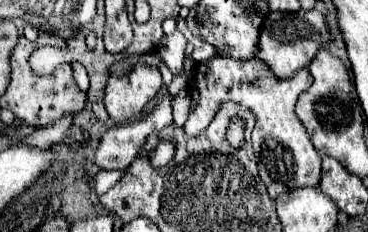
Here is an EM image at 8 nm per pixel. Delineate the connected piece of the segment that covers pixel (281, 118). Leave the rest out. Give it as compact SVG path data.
M215 57L205 63L199 63L189 83L191 93L191 111L185 123L187 135L199 135L215 117L215 111L221 101L237 101L257 115L257 125L253 129L253 149L257 155L259 175L267 187L271 199L299 189L299 187L317 187L321 179L321 157L313 147L303 123L295 115L297 97L307 91L313 83L309 69L297 71L289 79L279 79L275 73L259 59L255 61L231 61L225 57Z

